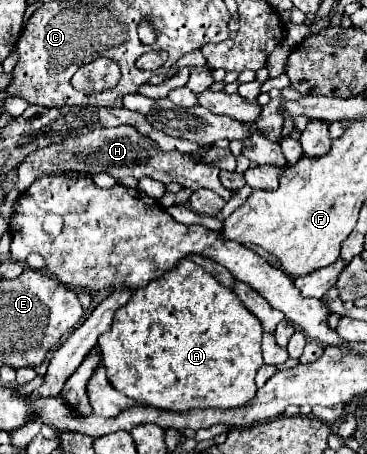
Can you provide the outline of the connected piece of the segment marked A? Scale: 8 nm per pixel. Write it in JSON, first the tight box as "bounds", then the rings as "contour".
{"bounds":[98,259,264,411],"contour":[[[182,259],[174,271],[168,271],[164,277],[154,279],[132,293],[130,303],[114,313],[114,323],[110,331],[100,335],[98,345],[108,381],[114,389],[140,405],[168,411],[208,407],[232,409],[246,405],[256,395],[258,387],[254,377],[264,365],[260,353],[262,333],[262,325],[250,311],[246,311],[246,307],[242,307],[242,301],[234,291],[222,287],[194,261]]]}

